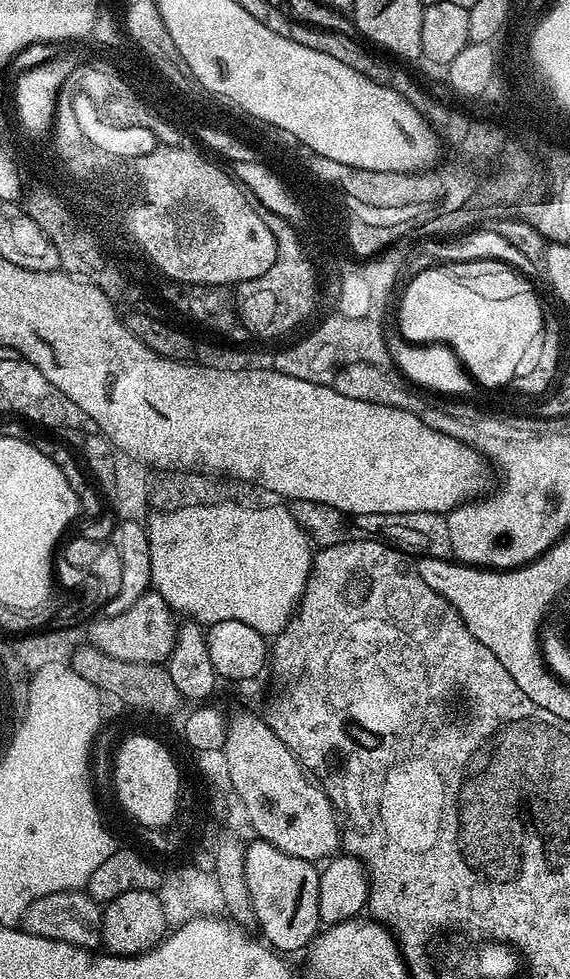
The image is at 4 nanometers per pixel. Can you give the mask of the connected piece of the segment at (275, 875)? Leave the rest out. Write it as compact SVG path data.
M256 838L253 844L249 843L244 849L246 854L246 886L250 886L250 898L254 906L256 924L261 928L263 939L275 951L281 954L307 949L321 931L320 915L318 914L318 882L320 873L317 865L310 860L294 858L294 854L286 854L278 846Z

